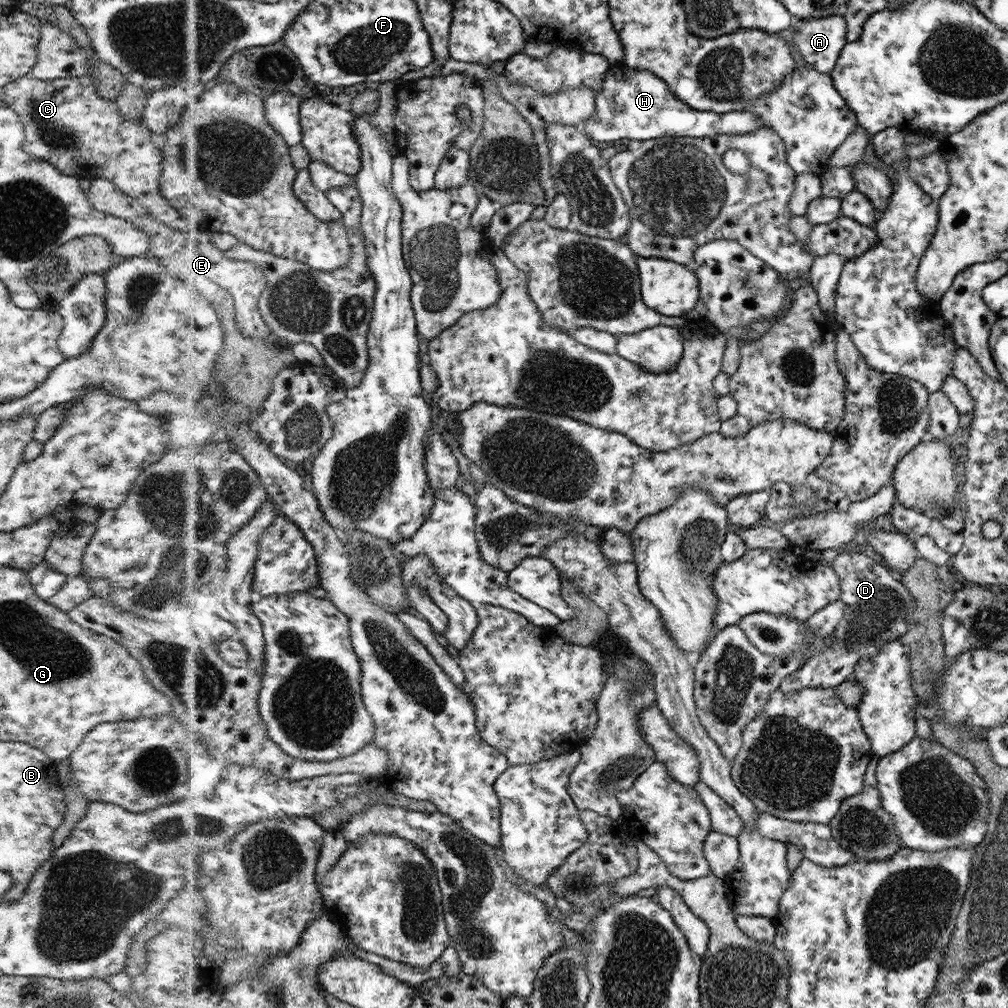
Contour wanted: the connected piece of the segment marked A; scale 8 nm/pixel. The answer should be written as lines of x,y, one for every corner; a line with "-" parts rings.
836,15
801,19
792,41
807,64
829,75
847,44
847,23

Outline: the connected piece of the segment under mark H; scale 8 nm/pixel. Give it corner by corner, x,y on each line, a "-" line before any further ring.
623,60
619,62
613,62
611,64
611,68
608,70
608,73
605,74
603,84
600,86
597,92
595,92
595,109
594,113
592,114
592,117
589,118
587,121
581,122
581,130
585,135
588,136
588,138
592,138
593,140
597,140
597,142
613,142
614,140
621,140
621,138
627,138
627,140
639,140
639,141
648,141
649,139
653,138
663,138
663,137
693,137
693,138
703,138
703,137
713,137
714,134
747,134
749,132
755,132
756,130
761,129
762,127
767,127
767,126
762,126
762,120
756,115
753,114
749,110
743,110
743,111
731,111
728,113
723,113
723,114
717,114
711,111
701,111
701,110
693,110
692,107
687,106
684,102
681,102
680,99
677,99
675,95
672,93
671,90
668,89
668,85
665,84
664,80
661,80
657,78
657,76
653,75
653,72
649,71
635,71
633,69
629,69
628,67
625,67
625,63

